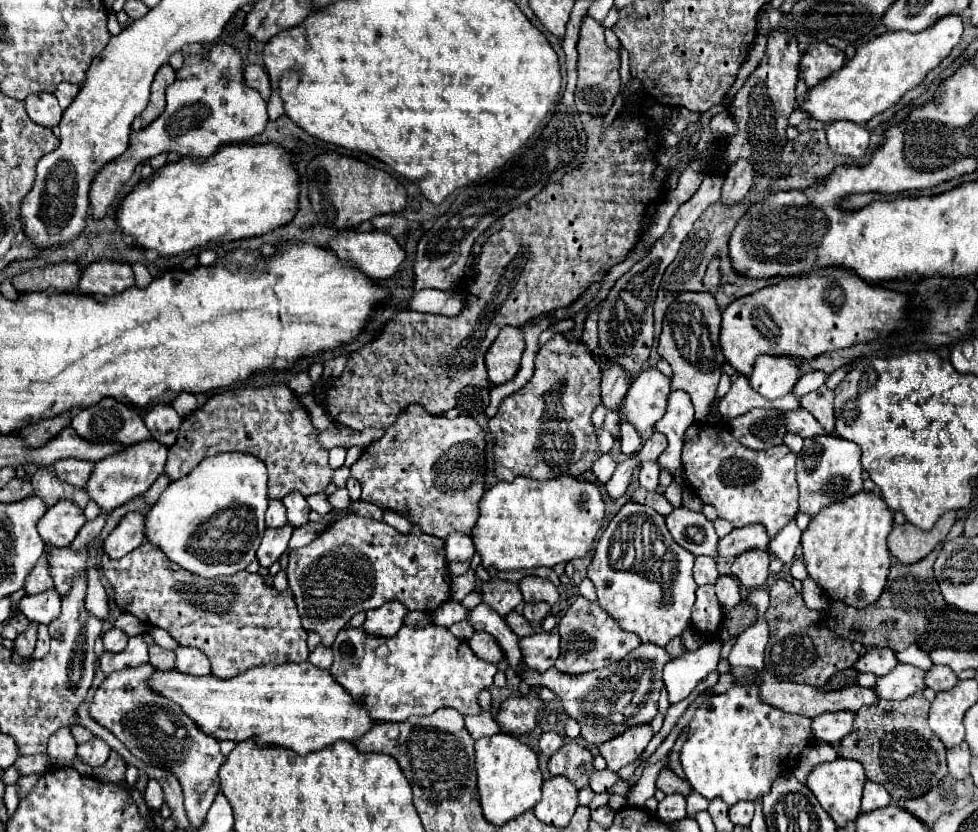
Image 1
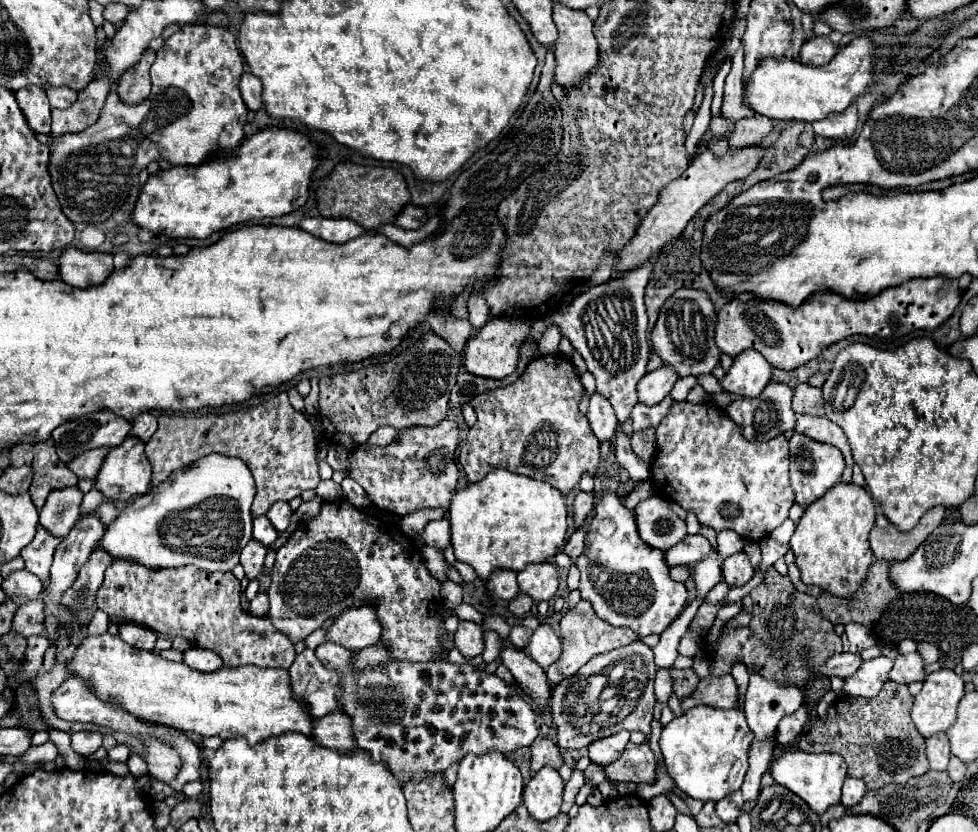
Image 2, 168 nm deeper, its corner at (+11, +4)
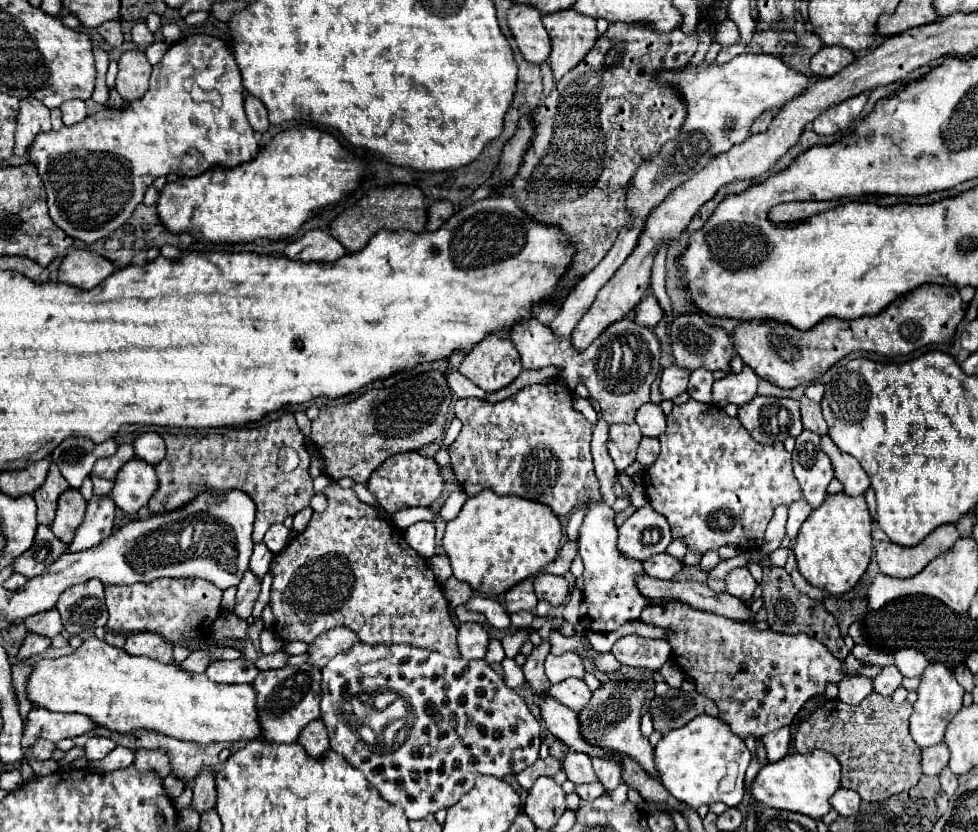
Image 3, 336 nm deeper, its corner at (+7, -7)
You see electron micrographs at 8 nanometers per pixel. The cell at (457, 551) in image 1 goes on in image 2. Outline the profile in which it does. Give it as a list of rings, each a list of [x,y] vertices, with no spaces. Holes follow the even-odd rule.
[[[441,518],[435,522],[427,522],[423,532],[419,534],[419,542],[427,546],[439,546],[447,548],[451,544],[451,532],[449,532],[449,520]]]

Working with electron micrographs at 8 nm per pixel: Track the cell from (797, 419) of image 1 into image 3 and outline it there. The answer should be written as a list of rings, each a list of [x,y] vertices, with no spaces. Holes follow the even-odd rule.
[[[829,435],[821,437],[821,449],[829,455],[833,467],[835,467],[835,477],[843,483],[847,495],[863,495],[869,487],[869,477],[867,473],[859,467],[859,461],[851,457],[849,453],[843,453],[835,443],[831,443]]]

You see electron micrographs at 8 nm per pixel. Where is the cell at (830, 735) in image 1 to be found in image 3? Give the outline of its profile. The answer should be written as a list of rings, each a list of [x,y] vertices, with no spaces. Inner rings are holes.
[[[781,727],[769,735],[763,737],[765,749],[767,749],[767,757],[769,761],[779,761],[789,753],[789,743],[791,743],[791,729],[789,727]]]

